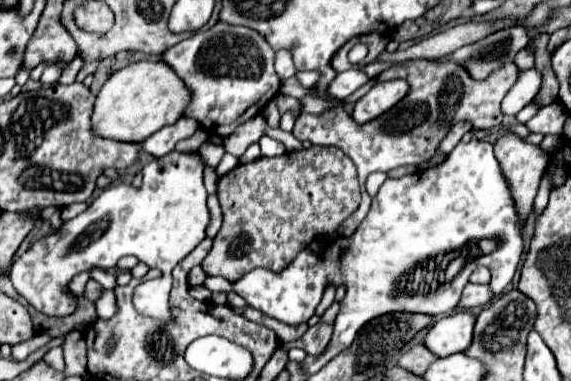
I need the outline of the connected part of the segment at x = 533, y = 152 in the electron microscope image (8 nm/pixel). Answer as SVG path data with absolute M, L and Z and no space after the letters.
M501 135L495 141L495 155L509 181L517 211L527 219L537 195L539 179L547 169L547 153L543 153L539 145L523 141L519 135Z

